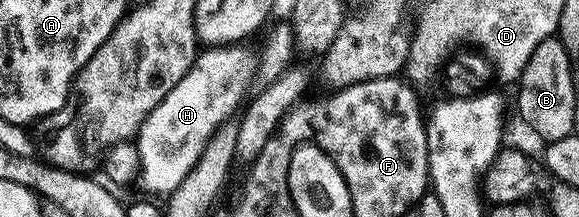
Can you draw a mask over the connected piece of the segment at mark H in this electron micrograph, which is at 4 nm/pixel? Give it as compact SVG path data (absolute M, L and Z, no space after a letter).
M220 46L201 51L182 82L150 110L134 137L141 186L148 192L175 191L194 170L212 136L230 118L228 106L238 102L238 96L244 96L240 88L228 88L228 66L220 64Z

